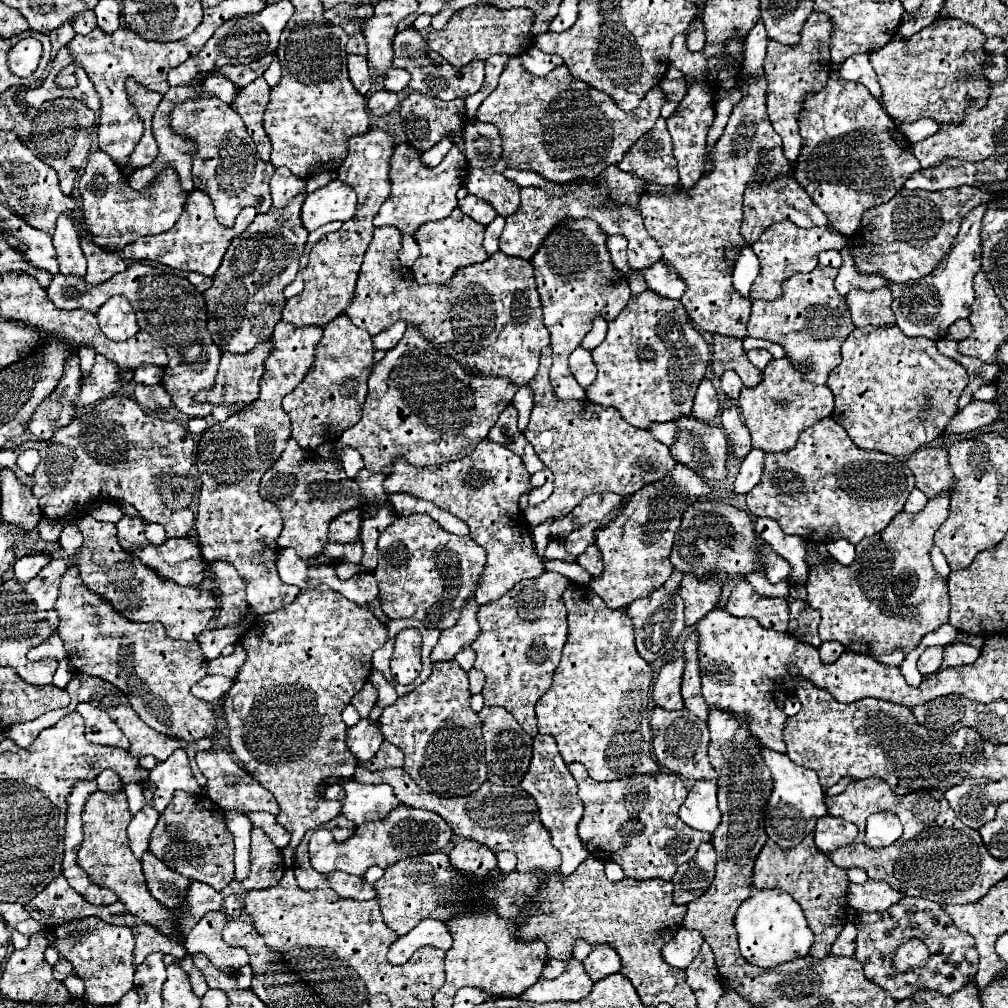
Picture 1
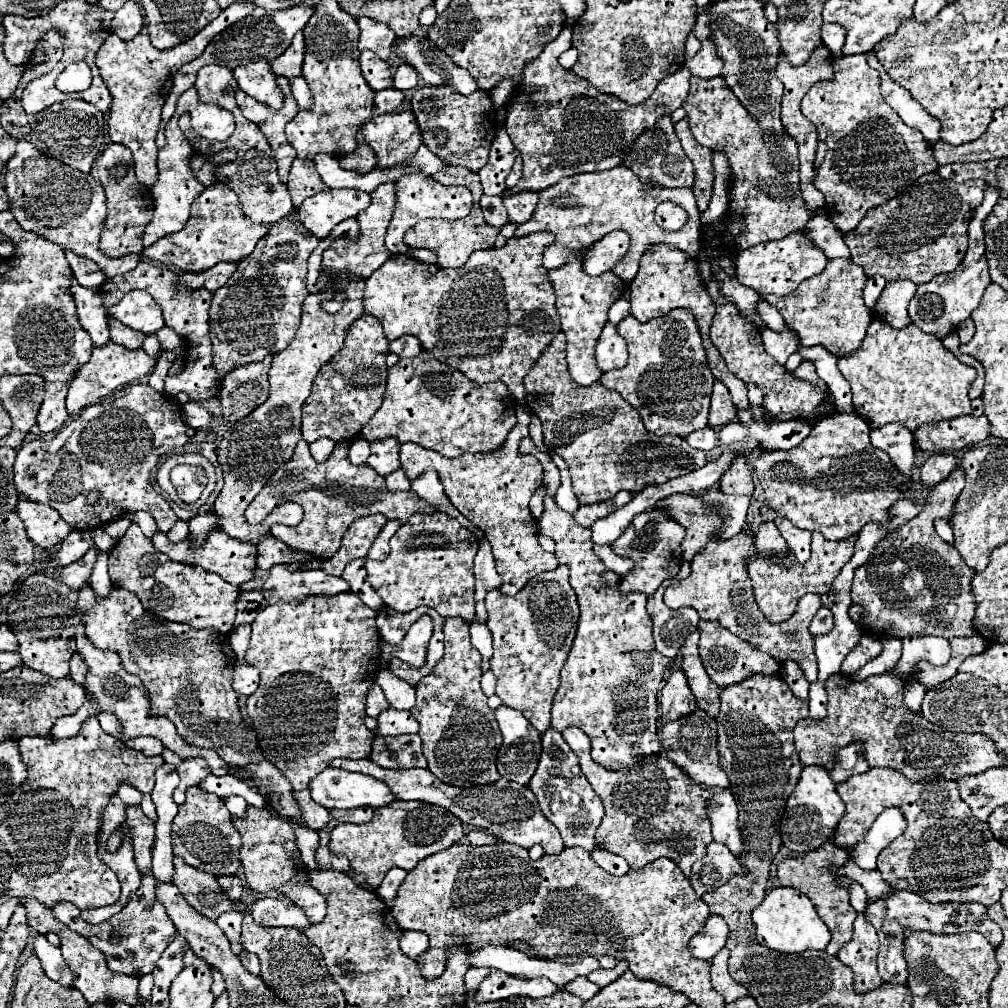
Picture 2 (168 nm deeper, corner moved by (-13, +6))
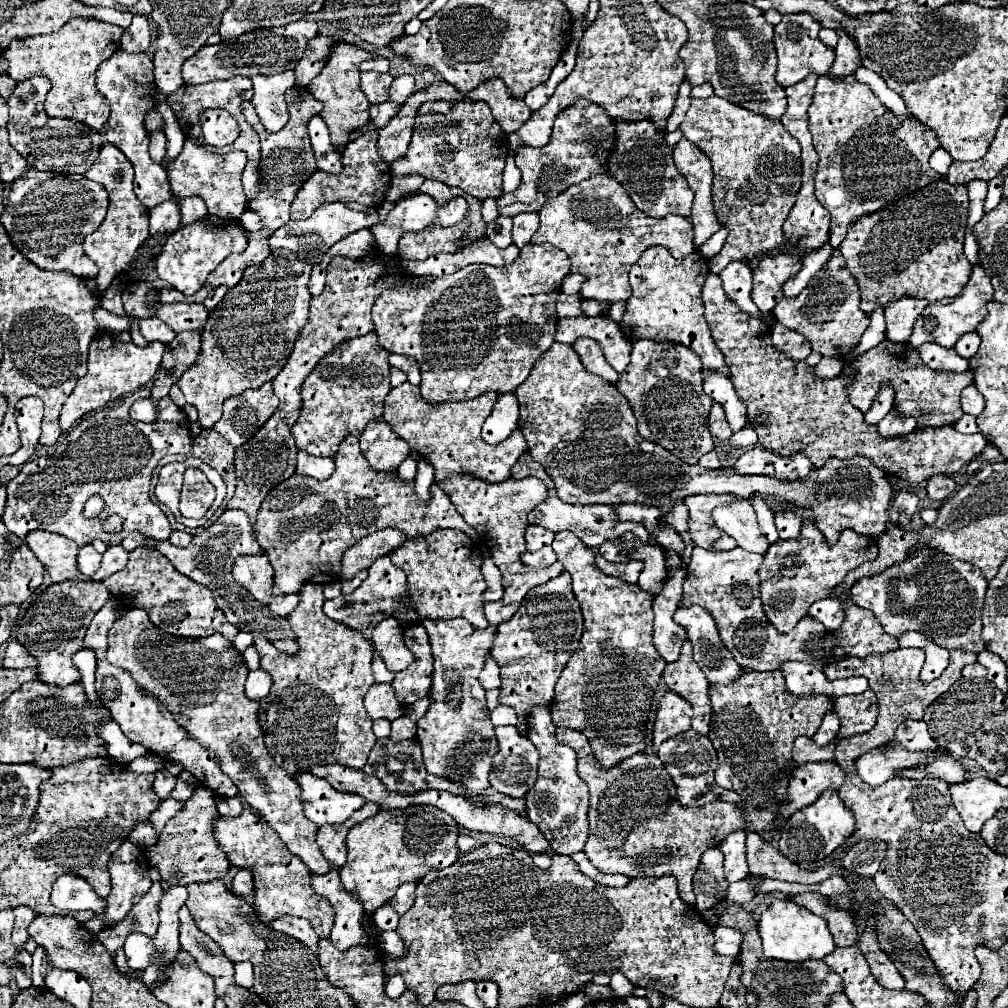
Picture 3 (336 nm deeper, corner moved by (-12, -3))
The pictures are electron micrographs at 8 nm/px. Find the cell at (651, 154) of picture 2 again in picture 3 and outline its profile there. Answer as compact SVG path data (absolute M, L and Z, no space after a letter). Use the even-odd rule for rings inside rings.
M618 121L616 131L616 147L608 159L608 171L626 189L636 207L650 217L664 217L668 213L690 217L694 193L678 171L664 133L652 121Z

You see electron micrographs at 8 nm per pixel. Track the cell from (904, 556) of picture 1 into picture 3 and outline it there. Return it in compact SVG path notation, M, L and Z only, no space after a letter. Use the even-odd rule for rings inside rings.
M918 545L908 551L904 561L894 563L878 575L856 581L850 589L850 599L854 605L870 609L884 631L892 637L918 631L948 651L960 649L980 653L986 649L980 637L980 611L986 585L988 583L980 569L970 563L952 559L952 555L940 553L932 547Z

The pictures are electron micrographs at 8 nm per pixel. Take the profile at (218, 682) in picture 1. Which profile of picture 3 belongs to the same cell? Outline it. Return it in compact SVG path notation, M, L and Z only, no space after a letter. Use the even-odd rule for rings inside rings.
M262 669L250 671L248 679L246 679L246 697L260 701L262 697L268 695L270 685L272 685L272 677L266 671L262 671Z

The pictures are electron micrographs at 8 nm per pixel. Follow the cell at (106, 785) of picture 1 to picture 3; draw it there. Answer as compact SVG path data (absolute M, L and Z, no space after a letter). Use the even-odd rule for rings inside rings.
M140 821L140 823L134 825L128 839L132 839L132 843L136 843L138 847L148 849L148 847L152 847L156 843L156 831L148 821Z

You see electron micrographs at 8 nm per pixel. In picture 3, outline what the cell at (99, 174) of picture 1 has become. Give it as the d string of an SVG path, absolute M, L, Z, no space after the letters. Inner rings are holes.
M106 143L100 149L100 155L98 155L96 163L84 175L92 181L102 183L102 187L110 195L110 207L108 207L108 215L106 215L104 223L98 227L98 231L94 231L92 235L88 235L88 239L84 239L86 255L100 269L100 273L96 277L96 283L98 283L100 291L104 291L104 289L110 287L112 279L118 273L122 273L124 267L134 259L134 253L140 247L140 243L144 243L144 239L148 239L148 209L140 203L140 199L132 191L132 179L134 179L132 163L114 145Z

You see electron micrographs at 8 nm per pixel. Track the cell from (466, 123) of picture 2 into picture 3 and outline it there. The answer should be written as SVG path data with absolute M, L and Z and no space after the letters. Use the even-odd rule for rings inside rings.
M430 101L420 105L414 123L412 143L404 155L392 163L394 175L420 173L450 187L462 187L476 199L502 195L502 171L508 155L508 137L492 119L484 101Z

